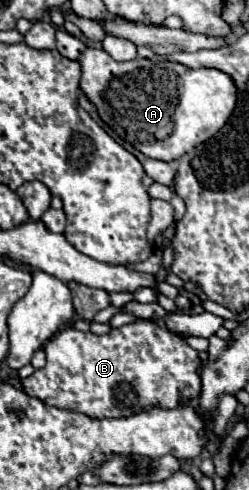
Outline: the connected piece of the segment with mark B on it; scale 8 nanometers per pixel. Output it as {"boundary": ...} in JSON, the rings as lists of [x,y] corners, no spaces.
{"boundary":[[[136,320],[132,324],[112,328],[104,336],[72,330],[70,326],[66,326],[64,330],[54,334],[42,350],[46,352],[46,366],[36,370],[30,378],[22,380],[24,392],[48,406],[86,414],[96,420],[126,418],[154,406],[174,408],[188,404],[192,396],[200,396],[200,356],[196,358],[196,350],[190,348],[182,336],[158,326],[154,320]]]}

